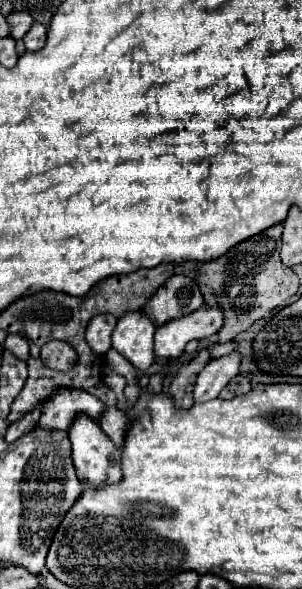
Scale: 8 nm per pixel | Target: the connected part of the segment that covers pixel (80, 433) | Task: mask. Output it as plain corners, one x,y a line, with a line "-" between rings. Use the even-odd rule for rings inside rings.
77,414
71,428
67,430
67,436
71,442
71,458
77,468
79,480
83,482
89,480
89,484
97,484
97,486
113,484
121,480
121,452
91,416

